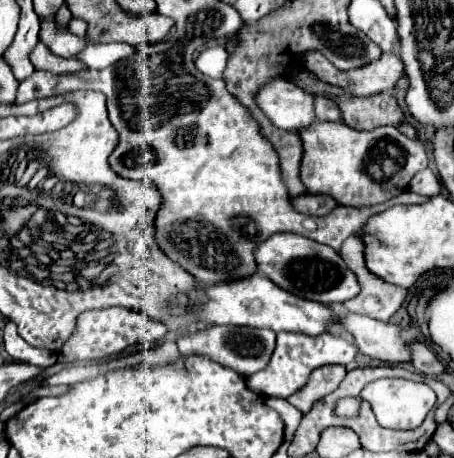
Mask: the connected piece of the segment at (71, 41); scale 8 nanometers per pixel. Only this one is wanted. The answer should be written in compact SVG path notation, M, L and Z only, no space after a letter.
M48 17L48 19L40 21L38 39L50 49L50 53L54 53L56 57L62 57L62 59L76 59L78 53L88 43L84 37L78 37L78 35L70 33L68 29L60 27L56 17Z

